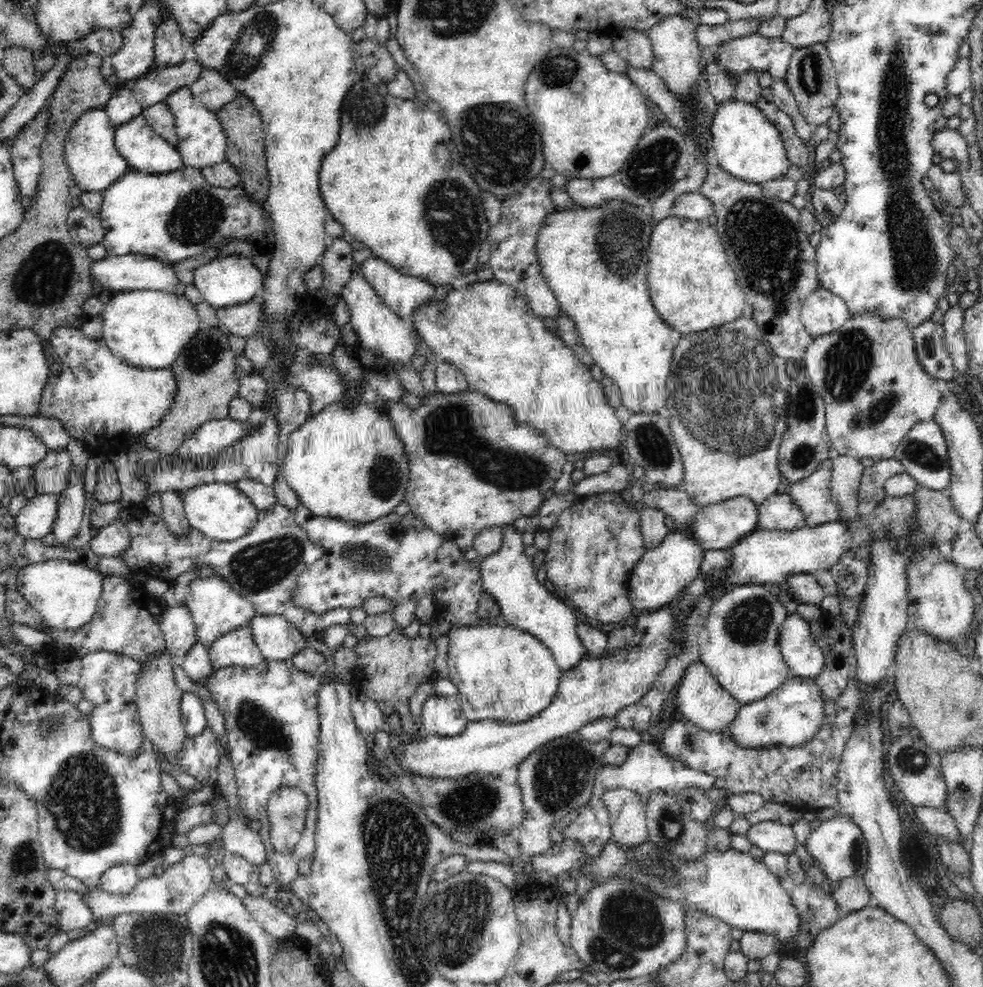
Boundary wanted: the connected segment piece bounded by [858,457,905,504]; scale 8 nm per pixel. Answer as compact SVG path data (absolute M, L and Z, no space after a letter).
M894 457L887 459L880 459L874 461L872 466L868 466L863 470L858 497L860 504L867 504L873 495L880 494L885 496L884 483L891 477L901 472L904 472L904 465Z

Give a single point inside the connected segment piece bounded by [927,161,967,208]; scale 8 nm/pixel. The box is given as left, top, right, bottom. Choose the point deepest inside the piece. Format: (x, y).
(949, 185)

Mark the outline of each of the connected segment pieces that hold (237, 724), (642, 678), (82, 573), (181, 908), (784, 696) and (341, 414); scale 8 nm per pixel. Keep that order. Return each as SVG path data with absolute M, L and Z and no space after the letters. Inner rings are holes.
M264 659L258 666L238 667L226 666L213 671L212 676L206 680L205 686L211 697L220 707L225 721L225 738L228 739L229 758L234 767L238 788L240 809L250 820L260 820L259 835L265 846L267 862L272 867L275 880L283 885L292 882L297 877L300 860L312 858L315 848L315 834L317 821L317 789L315 774L317 760L319 759L319 733L321 717L319 714L319 692L322 685L322 674L318 672L307 673L294 666L292 661L272 661ZM288 786L300 789L310 801L300 840L289 853L288 857L276 856L269 841L269 818L267 804L272 792L278 788Z
M664 605L640 615L635 626L636 632L624 648L602 657L587 656L574 669L564 671L555 700L539 717L519 725L490 719L470 722L460 735L454 737L426 735L424 740L398 748L396 757L402 772L407 777L412 774L430 779L458 779L472 773L497 777L504 768L520 765L534 750L555 738L574 734L594 719L612 718L622 708L638 702L666 666L673 613L669 612L669 605Z
M47 559L19 570L17 591L41 618L45 629L78 630L92 620L103 587L104 573L71 559Z
M184 855L184 858L166 868L160 876L152 874L147 880L139 880L135 889L126 896L117 896L96 888L84 893L83 899L91 910L94 921L104 921L105 918L113 918L124 913L186 915L189 907L211 887L214 881L211 872L213 869L213 863L204 855Z
M789 677L780 688L768 693L760 700L740 705L736 718L728 726L729 737L740 747L766 749L776 746L802 746L809 742L824 725L824 703L820 687L810 678Z
M344 344L336 345L331 354L332 366L337 367L339 374L348 384L359 384L359 398L354 404L340 401L328 406L322 413L314 414L290 434L284 445L286 460L280 470L286 477L288 486L295 490L300 502L318 517L329 517L340 521L367 524L391 514L396 506L403 502L403 496L409 483L409 460L404 452L404 445L397 440L393 422L386 416L381 416L372 404L375 397L369 397L366 387L366 373L369 368L364 366L356 355L356 348Z

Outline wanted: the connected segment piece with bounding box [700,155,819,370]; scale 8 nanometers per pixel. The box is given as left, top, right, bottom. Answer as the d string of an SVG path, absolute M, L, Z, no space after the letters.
M716 156L709 159L706 178L700 192L713 202L717 216L715 229L726 248L726 255L744 290L748 306L752 306L752 318L760 327L762 336L771 344L773 353L781 360L794 360L795 368L802 370L805 352L815 339L806 332L801 320L801 308L809 294L819 288L819 275L816 263L816 248L813 248L807 236L800 229L799 210L784 199L773 199L763 195L760 185L744 182L730 176L717 162Z

